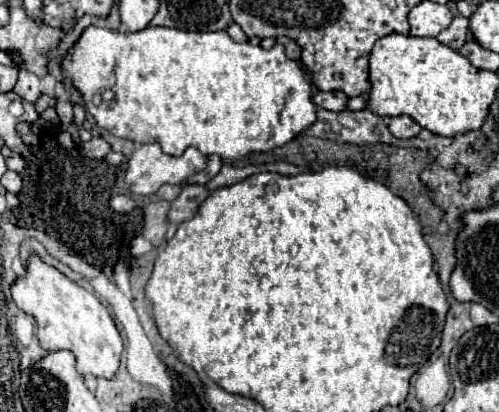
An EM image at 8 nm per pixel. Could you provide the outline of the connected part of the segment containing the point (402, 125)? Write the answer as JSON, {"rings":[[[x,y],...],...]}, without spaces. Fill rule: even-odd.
{"rings":[[[398,115],[398,117],[392,117],[390,119],[390,125],[388,125],[390,133],[398,139],[408,139],[408,137],[416,137],[420,133],[420,125],[408,117],[408,115]]]}

